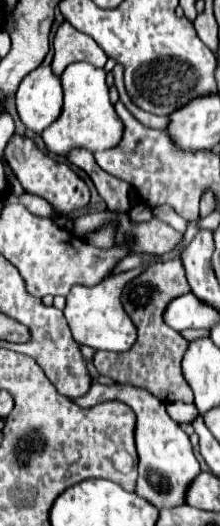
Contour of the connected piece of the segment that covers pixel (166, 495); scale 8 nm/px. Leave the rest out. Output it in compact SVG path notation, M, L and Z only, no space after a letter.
M93 381L89 391L83 397L73 399L73 403L77 403L79 407L93 407L101 401L111 401L111 399L119 399L131 405L131 409L137 415L135 443L139 453L139 479L137 479L135 493L143 497L145 501L149 501L151 505L155 505L157 509L173 509L173 507L185 505L189 485L201 473L201 467L193 455L189 435L181 429L177 421L173 421L167 415L163 401L159 401L151 393L133 385L131 387L129 385L101 385Z

